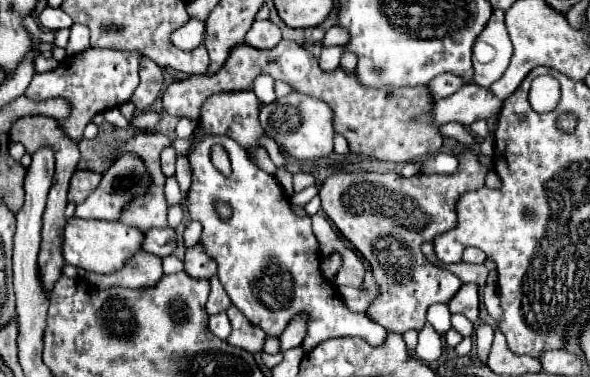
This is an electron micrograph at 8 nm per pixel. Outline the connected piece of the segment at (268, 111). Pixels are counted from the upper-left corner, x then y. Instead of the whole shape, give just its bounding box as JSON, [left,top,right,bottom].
[259,92,333,160]

